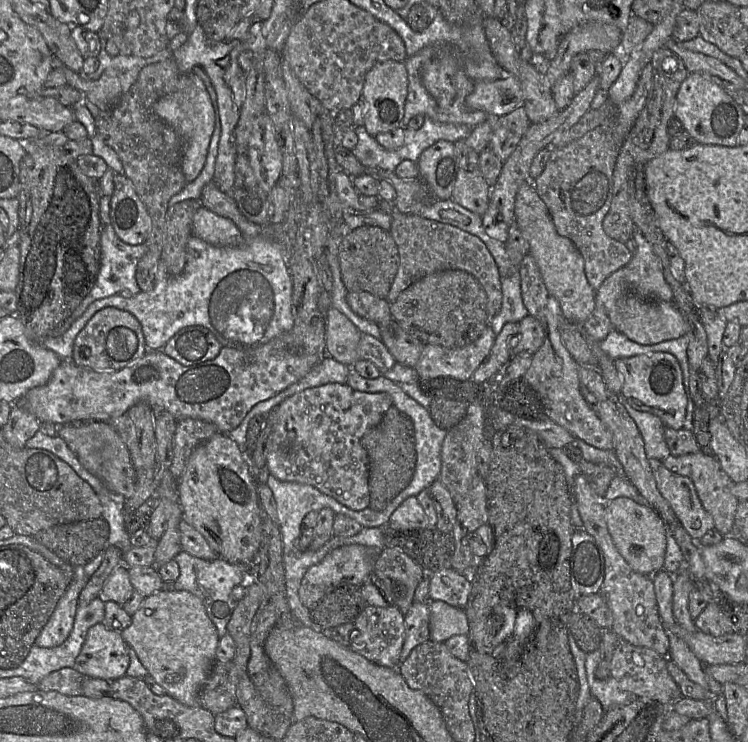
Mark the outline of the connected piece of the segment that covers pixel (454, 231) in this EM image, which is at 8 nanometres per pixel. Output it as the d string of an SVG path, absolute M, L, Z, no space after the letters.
M394 207L388 210L392 219L389 232L399 253L399 268L387 296L389 303L394 302L406 288L428 275L443 270L464 270L474 276L485 290L490 318L499 313L503 299L500 274L492 254L478 237L449 224L401 213Z

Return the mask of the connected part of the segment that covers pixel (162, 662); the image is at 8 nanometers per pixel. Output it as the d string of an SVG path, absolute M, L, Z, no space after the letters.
M163 589L145 597L139 609L132 616L130 626L121 632L121 636L135 651L148 674L165 690L165 694L187 707L199 707L199 692L216 661L219 637L198 597L188 591L175 589Z

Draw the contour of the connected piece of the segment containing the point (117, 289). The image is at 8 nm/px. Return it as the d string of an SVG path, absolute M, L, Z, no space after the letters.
M111 224L104 225L101 228L100 270L93 288L75 310L75 318L79 319L86 311L88 306L96 300L113 295L131 297L132 295L140 293L141 290L136 282L135 275L136 267L139 260L142 258L141 254L143 254L143 251L147 251L147 246L142 246L142 244L126 244L119 239Z

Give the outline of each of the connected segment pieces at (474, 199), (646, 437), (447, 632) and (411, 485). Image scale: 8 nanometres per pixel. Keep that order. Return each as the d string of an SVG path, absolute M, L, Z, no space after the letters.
M460 169L452 192L452 199L457 204L482 216L489 205L491 187L487 184L480 170Z
M621 396L621 404L635 422L644 442L644 451L649 461L659 461L671 455L664 439L664 424L654 414L632 408Z
M432 600L429 612L429 640L444 642L452 636L468 634L469 624L464 609Z
M349 368L347 384L367 393L384 392L391 396L392 406L381 421L361 438L361 444L369 456L368 490L370 505L361 511L348 509L364 528L385 528L394 510L408 497L416 497L436 480L441 469L442 444L447 430L438 427L423 407L397 384L381 375L374 379L361 377Z

